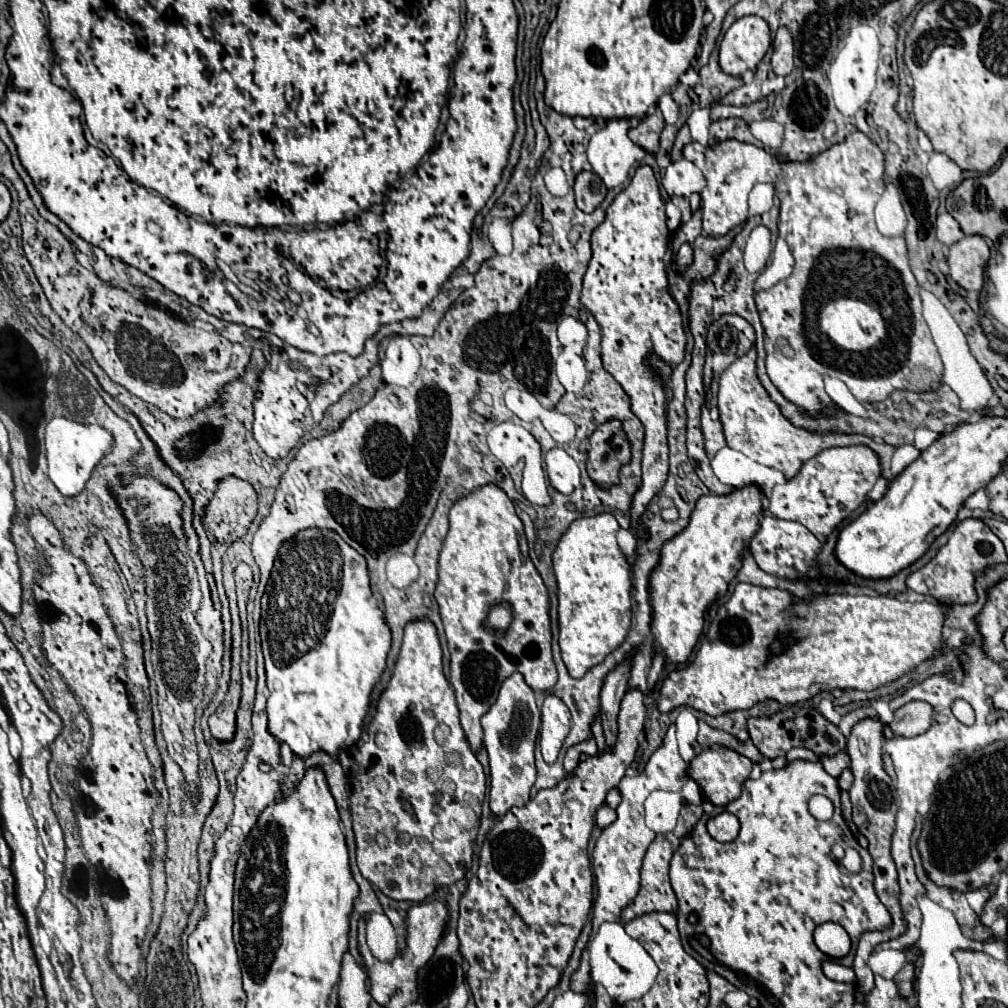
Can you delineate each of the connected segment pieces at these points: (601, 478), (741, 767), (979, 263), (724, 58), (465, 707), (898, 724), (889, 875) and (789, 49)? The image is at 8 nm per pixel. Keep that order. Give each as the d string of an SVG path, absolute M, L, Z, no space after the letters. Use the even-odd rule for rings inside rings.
M606 421L590 437L588 451L588 473L602 485L610 487L618 483L618 469L630 461L630 445L620 429L618 421Z
M706 749L690 761L686 773L698 783L706 801L724 807L740 797L742 783L750 771L752 761L732 749Z
M970 235L956 241L948 253L950 277L966 291L980 291L984 283L984 267L988 263L990 249L980 235Z
M746 15L740 17L732 27L726 31L722 43L720 43L720 67L728 75L742 75L748 69L756 69L756 65L762 61L770 47L770 29L768 23L758 15Z
M498 485L476 489L450 509L450 529L438 559L434 599L452 653L450 683L454 683L456 701L462 709L460 725L470 749L478 753L482 749L480 717L496 701L504 679L520 671L536 695L556 685L556 667L550 649L548 591L528 555L524 525L516 517L512 501ZM498 603L512 607L512 621L506 629L490 629L484 625L490 609Z
M912 701L894 713L890 729L900 737L916 737L934 723L934 707L926 701Z
M866 719L862 723L858 723L852 729L852 735L848 739L848 755L850 755L850 769L854 773L854 783L850 787L850 799L852 799L852 819L858 827L858 831L868 839L868 851L874 859L874 887L876 887L876 895L878 899L886 905L886 909L890 911L894 923L890 929L884 931L866 931L860 937L858 943L858 951L854 957L854 973L856 973L856 989L862 991L864 995L868 995L874 989L874 975L872 971L866 967L866 961L872 953L872 949L878 943L890 941L900 937L906 931L906 919L900 907L900 885L898 885L898 873L896 873L896 865L890 853L890 841L892 841L892 833L894 833L894 819L896 819L896 811L900 805L898 793L896 793L896 785L894 781L886 775L884 765L882 765L882 741L884 737L892 737L892 731L886 729L886 725L878 719Z
M780 27L772 43L772 69L776 75L788 75L794 68L794 44L786 27Z

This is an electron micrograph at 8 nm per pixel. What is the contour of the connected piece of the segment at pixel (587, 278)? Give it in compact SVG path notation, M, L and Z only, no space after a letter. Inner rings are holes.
M648 165L638 167L634 179L630 185L616 195L612 205L606 211L606 219L602 225L598 225L592 233L592 259L588 265L588 271L584 275L584 285L580 293L582 305L594 315L594 319L600 325L602 331L602 365L604 369L622 385L622 389L630 397L630 409L632 413L642 421L644 425L644 457L642 457L642 487L636 491L632 501L632 523L636 525L640 515L646 511L646 505L650 499L664 487L666 473L668 473L668 421L666 421L666 405L670 397L666 395L666 385L662 375L652 369L648 363L648 353L654 353L660 361L668 363L670 367L676 367L684 361L686 353L686 331L682 323L682 313L678 303L674 301L670 293L668 273L664 265L664 255L668 251L668 227L666 227L666 213L664 213L664 201L660 195L658 181L654 177L654 171Z

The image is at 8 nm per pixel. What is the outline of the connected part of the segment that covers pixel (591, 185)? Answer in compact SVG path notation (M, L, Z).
M582 171L576 175L574 181L574 195L576 195L576 205L584 213L592 213L606 197L606 185L596 177L596 173Z

